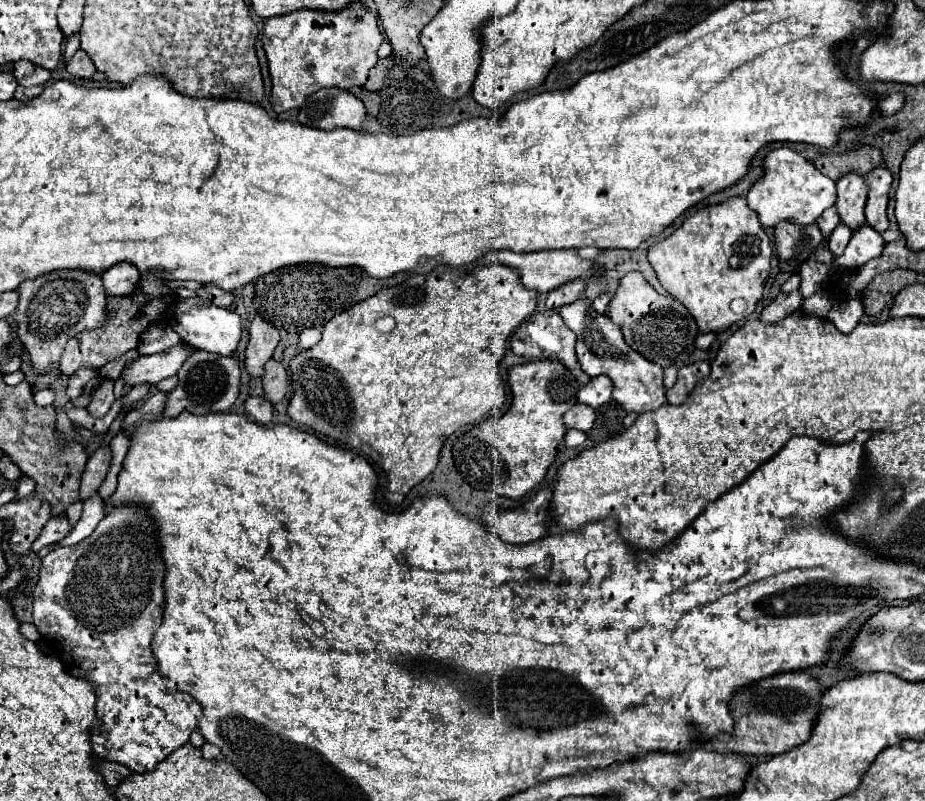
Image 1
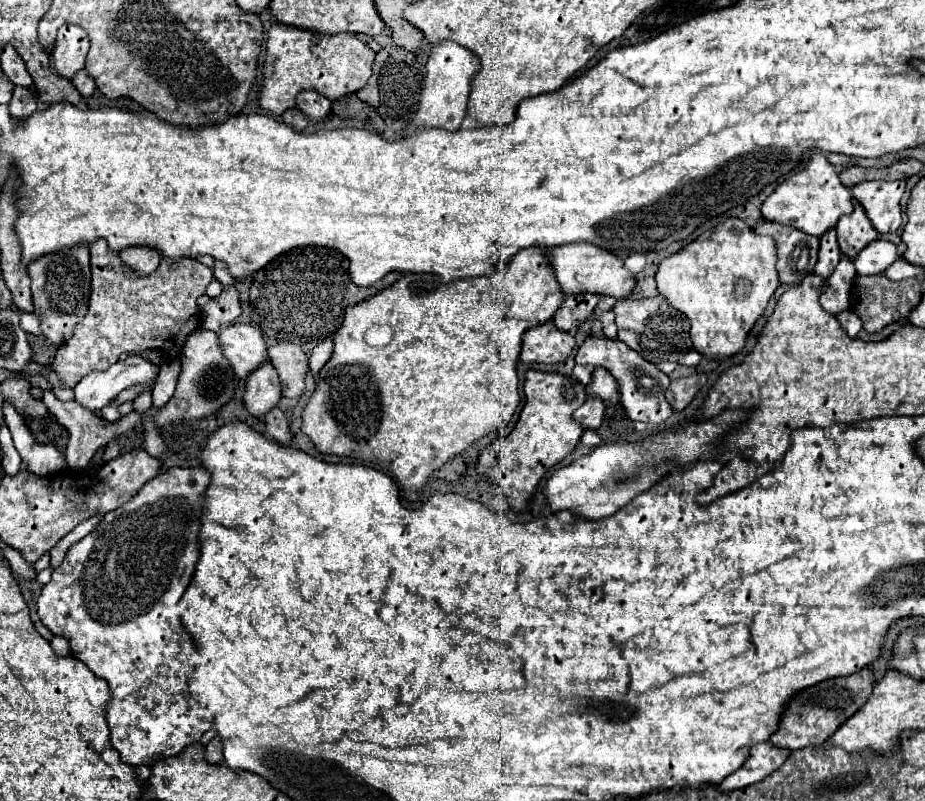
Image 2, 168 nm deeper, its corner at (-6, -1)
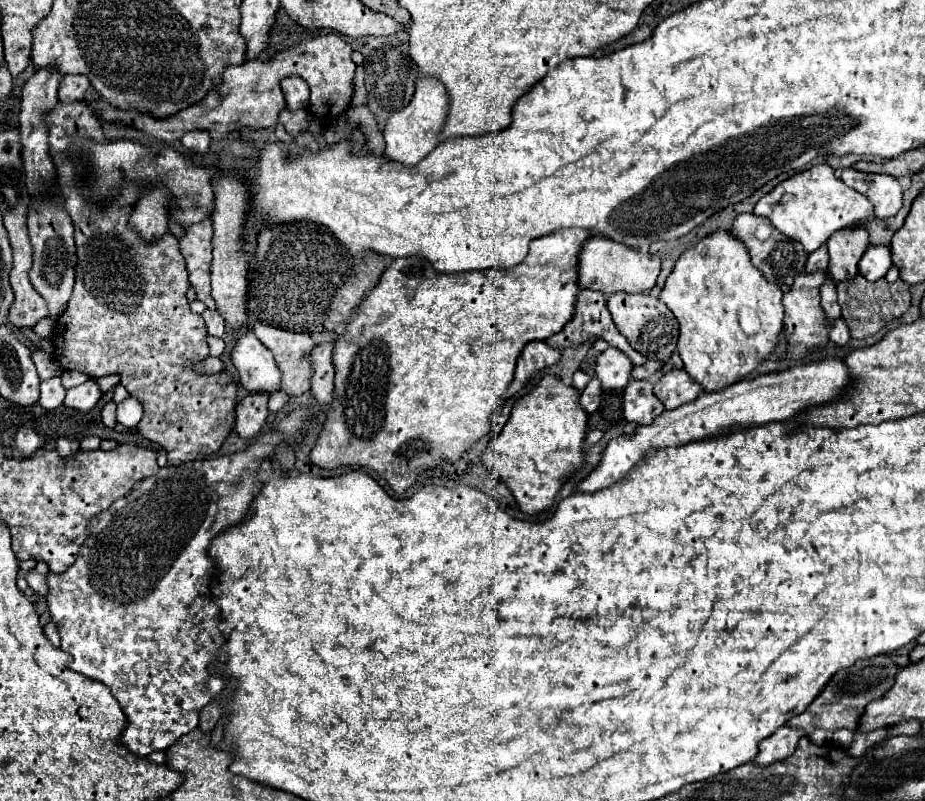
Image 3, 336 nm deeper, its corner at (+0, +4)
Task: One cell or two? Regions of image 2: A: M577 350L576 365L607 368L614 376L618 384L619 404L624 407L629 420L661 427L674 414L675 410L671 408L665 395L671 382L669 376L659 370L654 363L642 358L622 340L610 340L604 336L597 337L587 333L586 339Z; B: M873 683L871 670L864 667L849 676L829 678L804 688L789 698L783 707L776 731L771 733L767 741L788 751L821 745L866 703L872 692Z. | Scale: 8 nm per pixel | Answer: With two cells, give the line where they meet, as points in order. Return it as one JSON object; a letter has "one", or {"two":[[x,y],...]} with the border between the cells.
{"A":"one","B":"one"}

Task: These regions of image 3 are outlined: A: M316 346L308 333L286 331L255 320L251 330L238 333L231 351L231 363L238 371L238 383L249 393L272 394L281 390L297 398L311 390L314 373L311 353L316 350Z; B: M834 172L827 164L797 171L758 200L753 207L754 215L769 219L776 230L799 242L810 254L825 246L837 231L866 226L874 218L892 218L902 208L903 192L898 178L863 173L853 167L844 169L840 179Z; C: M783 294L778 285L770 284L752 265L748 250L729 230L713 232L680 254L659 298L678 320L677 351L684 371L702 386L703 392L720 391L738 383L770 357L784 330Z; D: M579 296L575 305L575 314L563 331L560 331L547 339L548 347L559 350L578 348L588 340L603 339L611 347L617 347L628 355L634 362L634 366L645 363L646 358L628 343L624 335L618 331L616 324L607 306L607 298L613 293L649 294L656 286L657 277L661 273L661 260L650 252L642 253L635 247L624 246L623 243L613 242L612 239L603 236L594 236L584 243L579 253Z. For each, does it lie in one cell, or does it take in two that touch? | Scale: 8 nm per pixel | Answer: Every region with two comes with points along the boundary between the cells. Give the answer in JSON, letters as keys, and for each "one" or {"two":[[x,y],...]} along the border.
{"A":{"two":[[251,330],[269,350],[279,369],[280,389]]},"B":{"two":[[840,179],[861,193],[871,203],[875,217]]},"C":"one","D":{"two":[[580,290],[582,288],[600,290],[607,297]]}}

